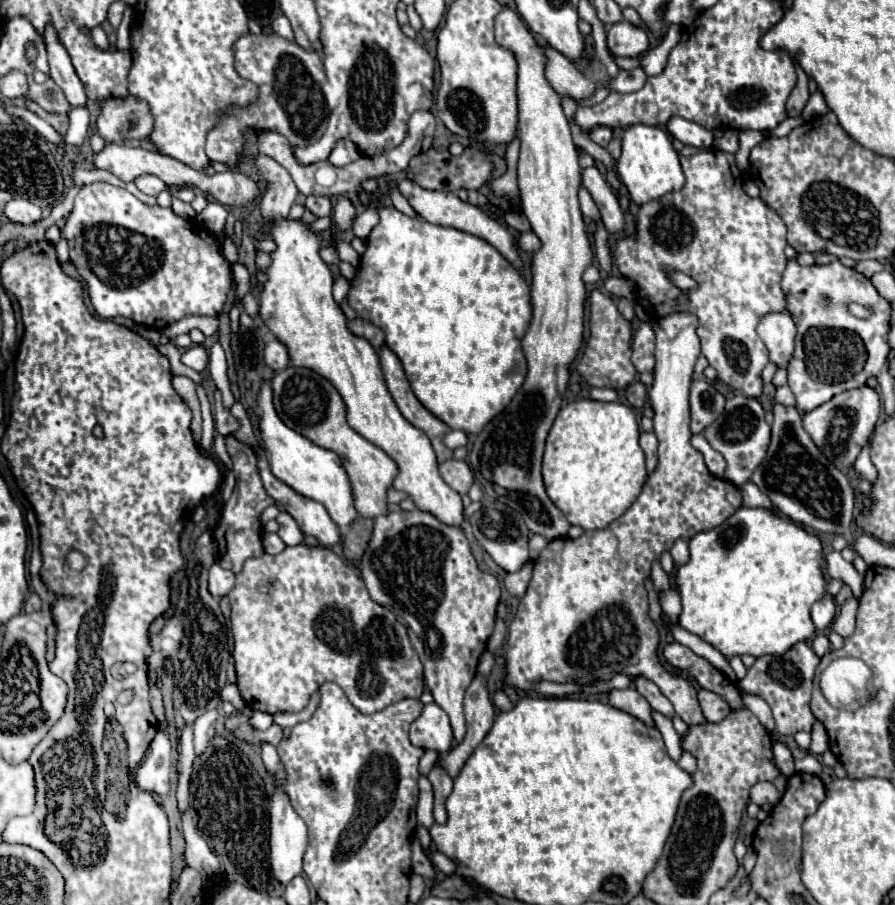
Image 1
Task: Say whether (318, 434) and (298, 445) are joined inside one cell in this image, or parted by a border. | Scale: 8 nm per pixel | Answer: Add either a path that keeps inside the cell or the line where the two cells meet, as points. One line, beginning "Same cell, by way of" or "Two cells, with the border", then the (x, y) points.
Two cells, with the border (289, 428), (305, 436), (313, 444), (317, 444), (317, 446), (329, 451)

